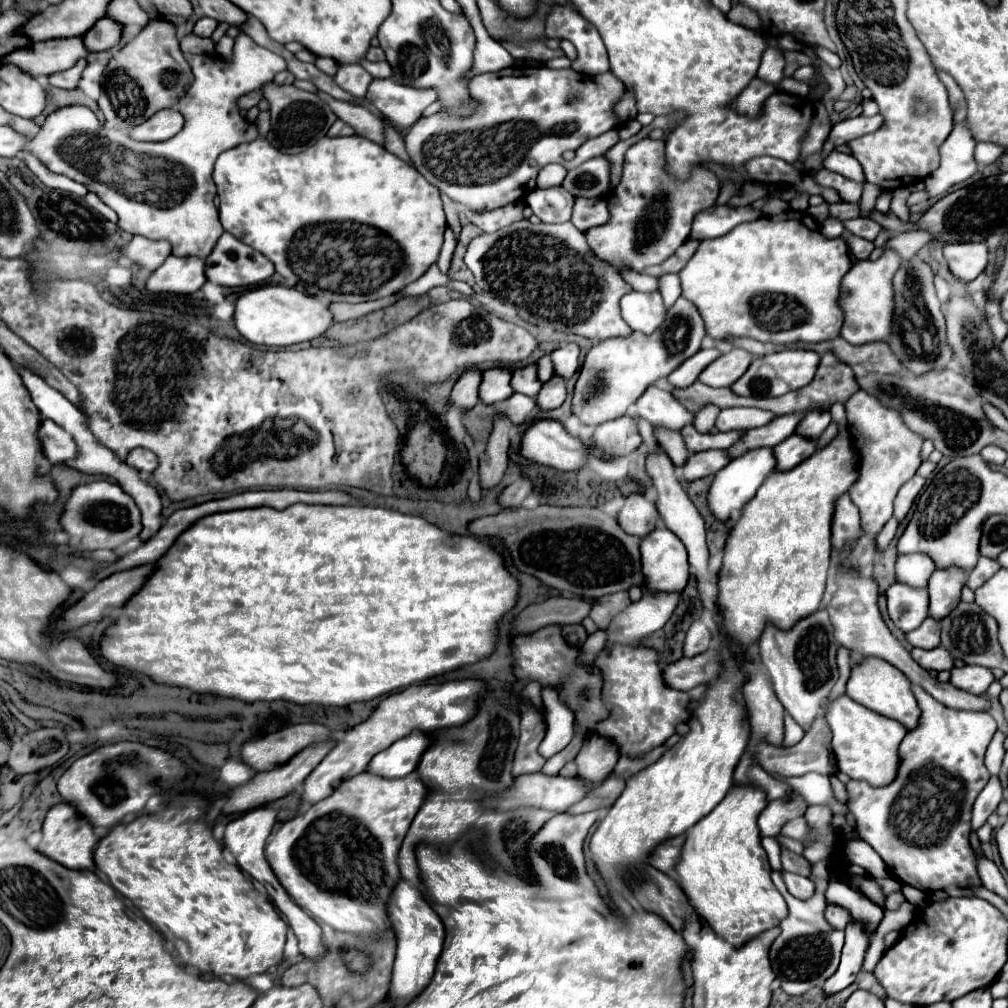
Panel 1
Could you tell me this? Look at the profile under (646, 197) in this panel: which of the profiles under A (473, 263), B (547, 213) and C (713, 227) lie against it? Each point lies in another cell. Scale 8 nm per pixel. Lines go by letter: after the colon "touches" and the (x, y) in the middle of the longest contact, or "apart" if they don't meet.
A: touches (591, 248)
B: touches (572, 208)
C: touches (695, 218)

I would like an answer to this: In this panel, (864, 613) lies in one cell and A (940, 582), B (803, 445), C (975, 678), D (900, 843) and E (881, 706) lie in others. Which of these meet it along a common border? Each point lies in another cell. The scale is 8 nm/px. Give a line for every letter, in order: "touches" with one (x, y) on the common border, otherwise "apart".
A: apart
B: apart
C: touches (964, 690)
D: touches (944, 703)
E: touches (891, 665)

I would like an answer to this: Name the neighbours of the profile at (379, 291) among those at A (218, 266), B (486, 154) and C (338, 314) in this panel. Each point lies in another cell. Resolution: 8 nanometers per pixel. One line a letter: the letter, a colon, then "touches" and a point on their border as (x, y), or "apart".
A: touches (253, 249)
B: touches (427, 180)
C: touches (381, 298)

